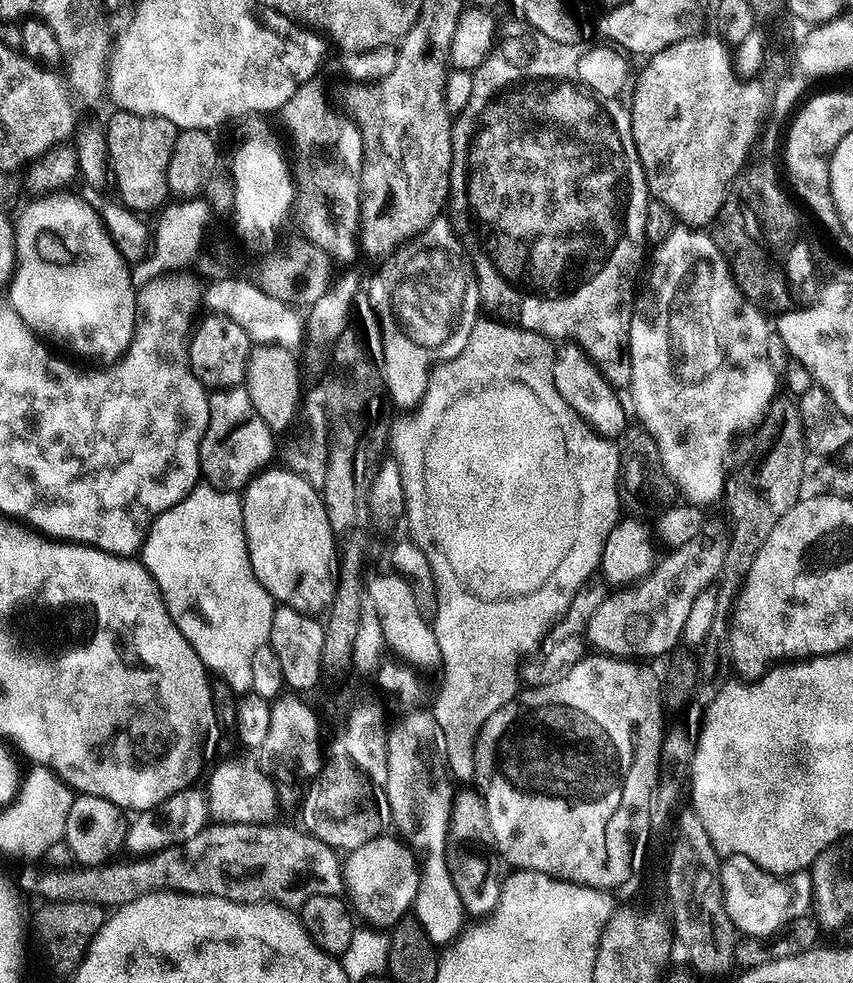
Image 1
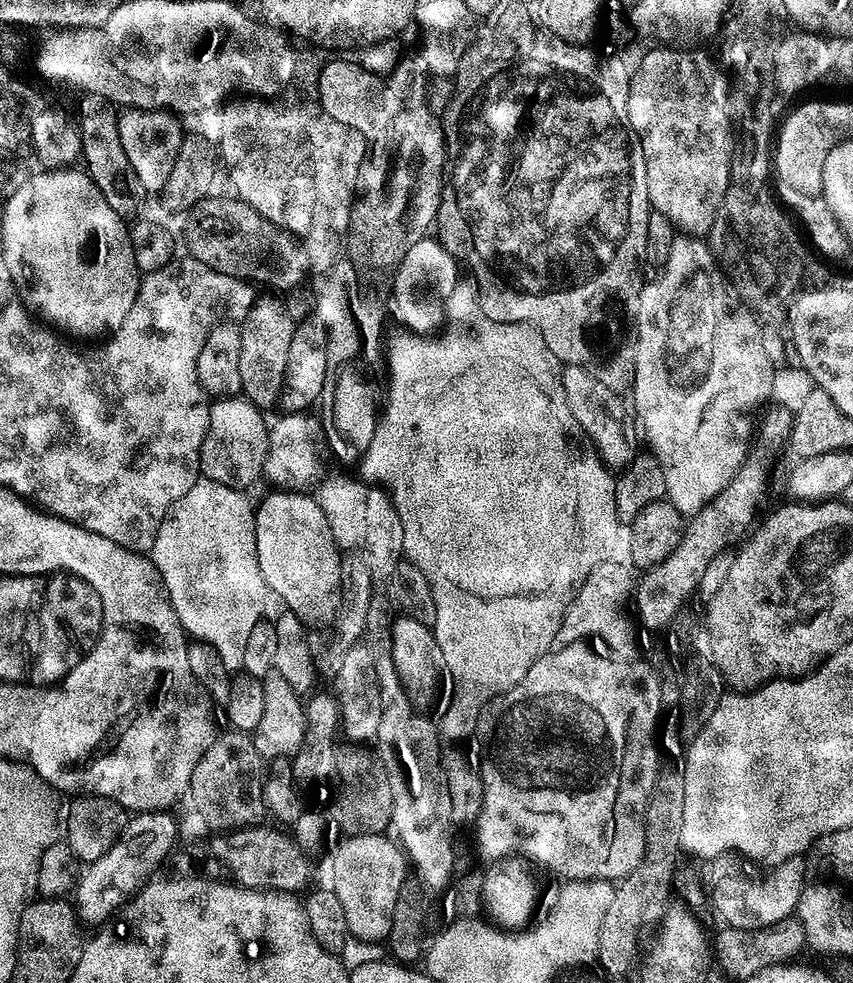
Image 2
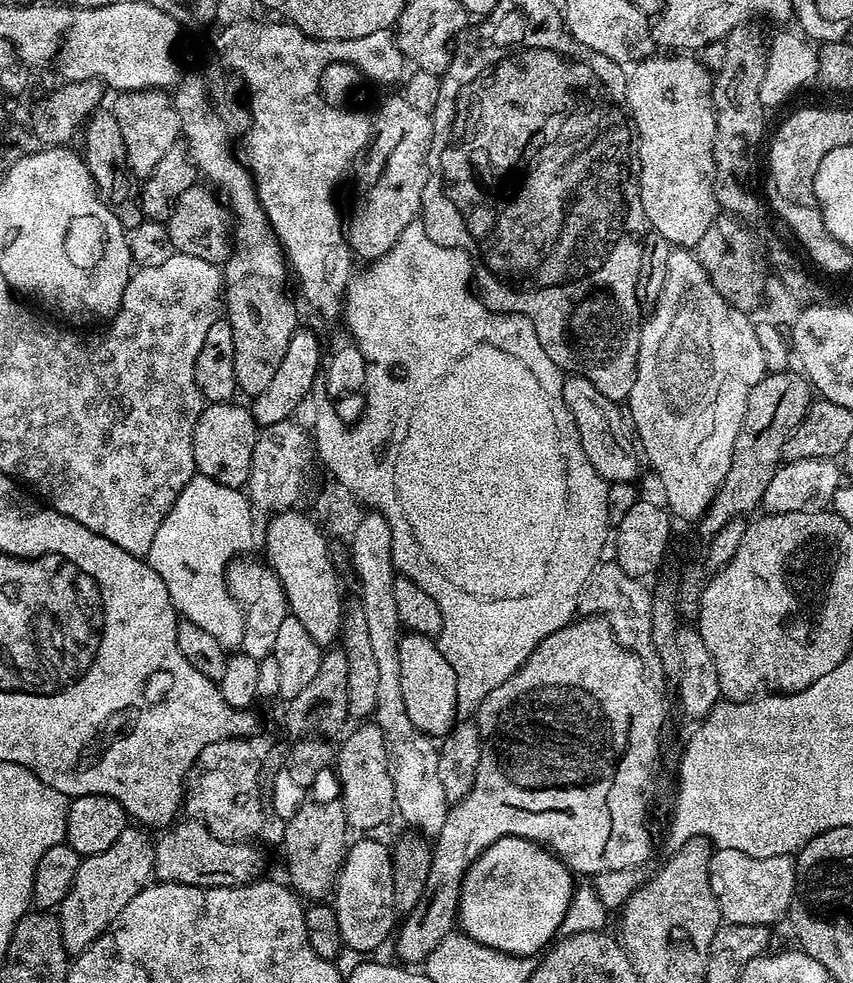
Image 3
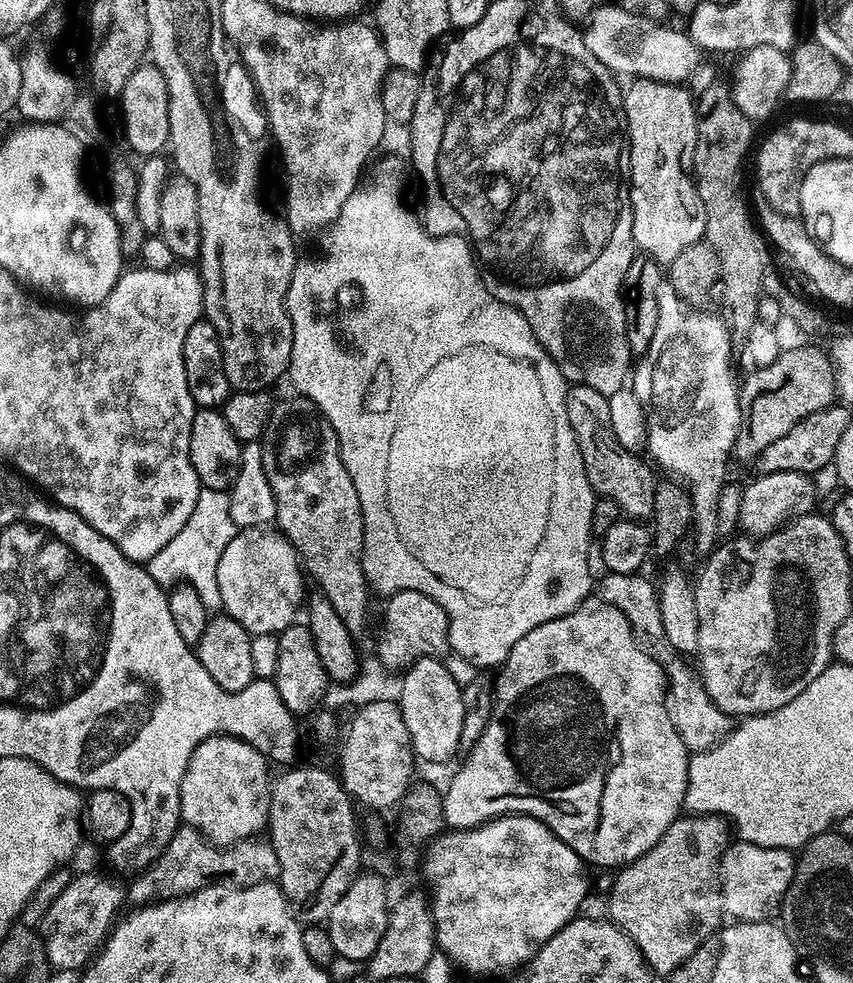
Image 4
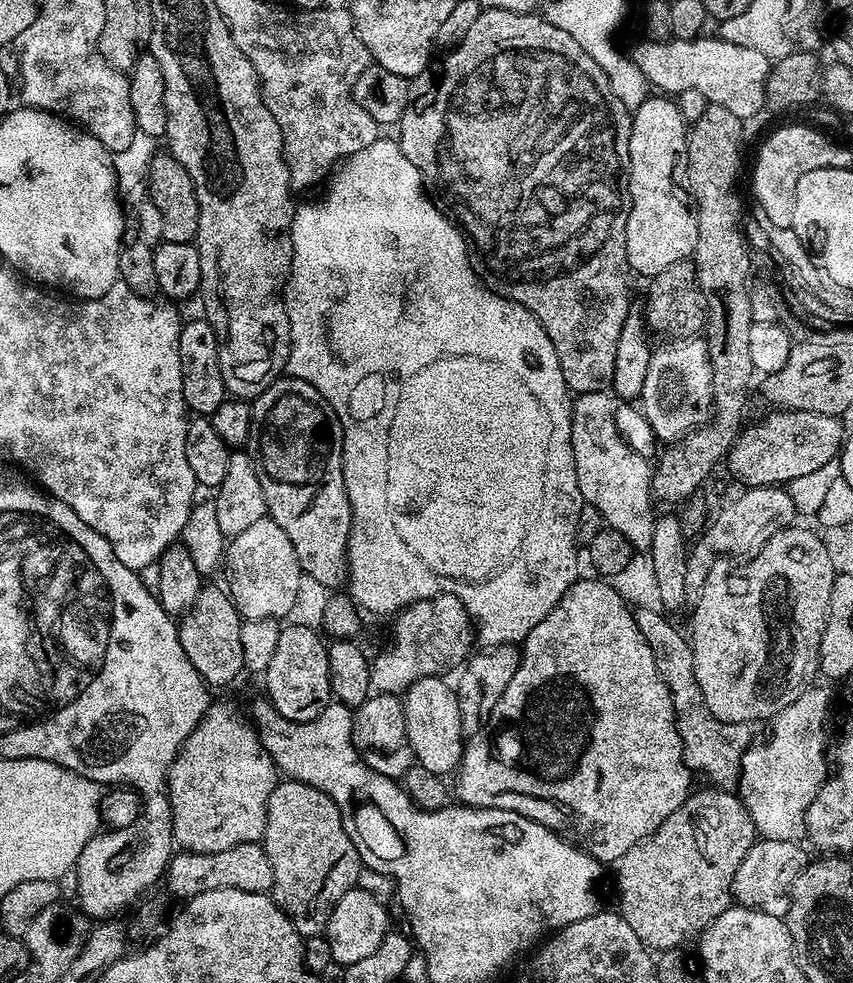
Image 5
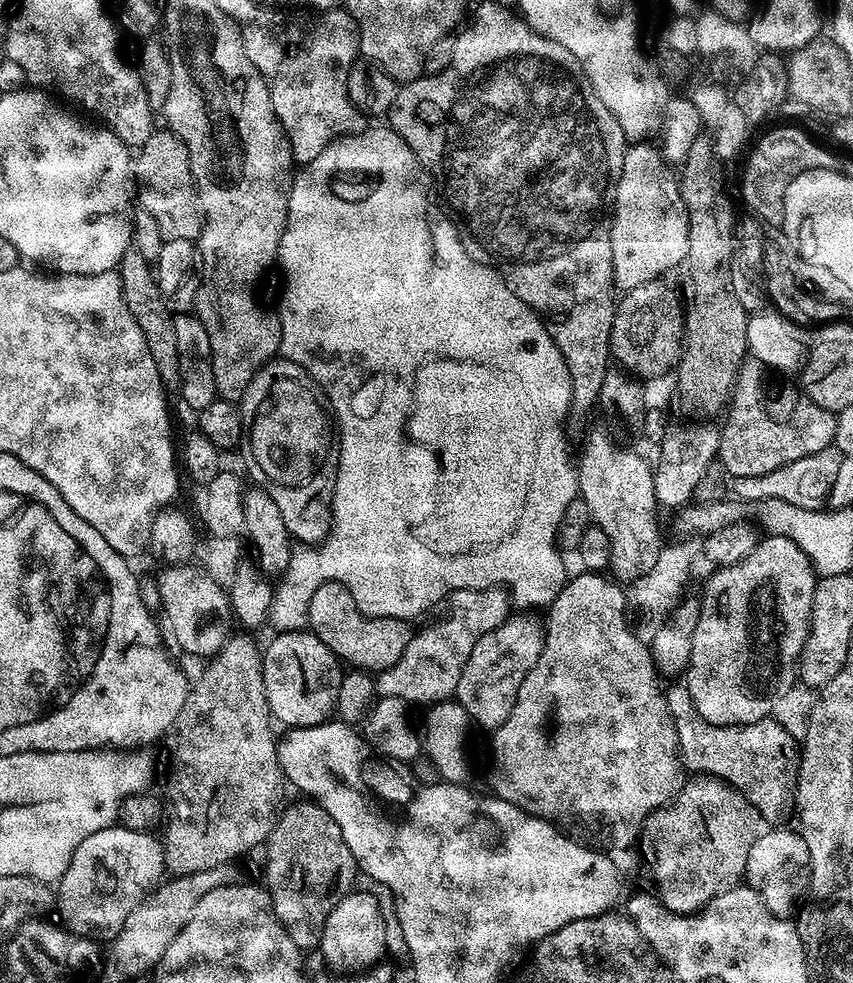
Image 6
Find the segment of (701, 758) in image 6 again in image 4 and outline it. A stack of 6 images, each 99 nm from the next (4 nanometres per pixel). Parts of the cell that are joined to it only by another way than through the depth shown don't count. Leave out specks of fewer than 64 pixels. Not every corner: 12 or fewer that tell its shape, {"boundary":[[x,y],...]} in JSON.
{"boundary":[[608,572],[598,596],[622,610],[666,677],[670,722],[689,753],[732,732],[689,661],[668,645],[657,585]]}

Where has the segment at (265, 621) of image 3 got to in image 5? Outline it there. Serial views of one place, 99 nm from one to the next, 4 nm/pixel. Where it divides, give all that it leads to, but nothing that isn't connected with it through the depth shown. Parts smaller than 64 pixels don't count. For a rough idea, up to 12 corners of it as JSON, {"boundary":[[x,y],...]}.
{"boundary":[[265,518],[231,537],[226,591],[245,621],[280,622],[300,563]]}

